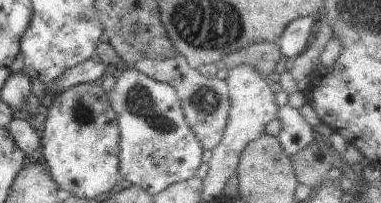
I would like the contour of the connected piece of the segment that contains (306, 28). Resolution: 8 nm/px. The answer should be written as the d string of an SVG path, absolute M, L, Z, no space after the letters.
M299 18L293 20L277 38L277 44L283 57L289 61L299 56L309 45L307 40L311 36L313 20L311 18Z

